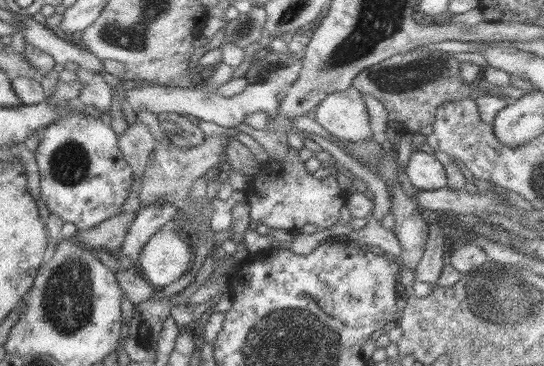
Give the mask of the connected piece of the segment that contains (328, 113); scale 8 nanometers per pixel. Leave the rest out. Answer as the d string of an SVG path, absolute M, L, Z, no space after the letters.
M350 87L329 93L314 112L317 124L344 143L366 142L373 138L363 95Z

